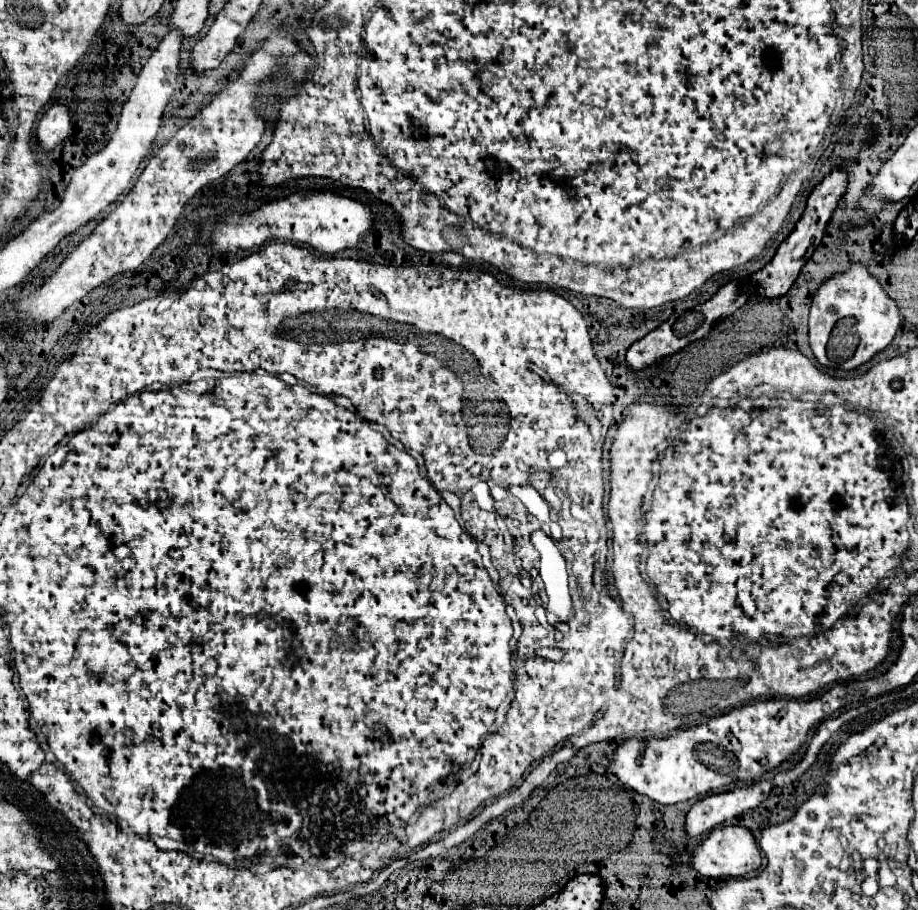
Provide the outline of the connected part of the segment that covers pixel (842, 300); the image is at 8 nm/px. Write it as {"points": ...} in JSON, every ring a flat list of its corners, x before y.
{"points":[[851,265,847,273,821,285,813,297,809,319,809,343,817,361,827,369,853,371,881,353,899,329,899,309,881,285,869,275,867,267]]}

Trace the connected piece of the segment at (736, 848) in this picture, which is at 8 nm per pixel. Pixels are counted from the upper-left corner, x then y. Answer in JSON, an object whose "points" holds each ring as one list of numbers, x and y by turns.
{"points":[[729,825,729,827,715,827,705,839,697,843,693,849,693,857,689,865,705,877,745,877,751,871,757,871,761,867,761,855,755,845,755,837,747,827]]}

